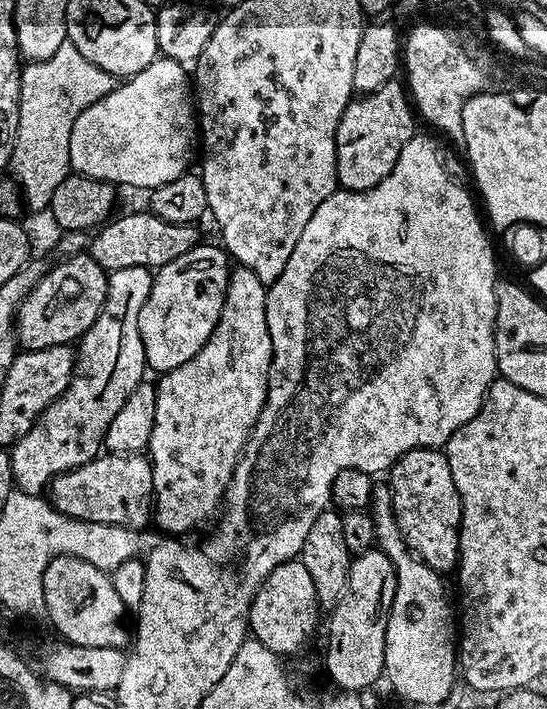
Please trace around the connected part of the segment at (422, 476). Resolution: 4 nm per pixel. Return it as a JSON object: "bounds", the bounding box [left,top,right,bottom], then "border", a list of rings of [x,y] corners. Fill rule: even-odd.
{"bounds":[390,448,460,574],"border":[[[415,448],[390,469],[392,509],[409,549],[435,572],[448,574],[458,564],[460,550],[460,495],[450,474],[447,455],[438,448]]]}

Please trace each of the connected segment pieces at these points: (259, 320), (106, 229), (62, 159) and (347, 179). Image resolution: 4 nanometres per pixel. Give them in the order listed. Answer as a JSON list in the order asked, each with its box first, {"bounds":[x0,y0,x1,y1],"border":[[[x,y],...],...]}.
[{"bounds":[146,267,272,534],"border":[[[233,267],[228,273],[228,289],[222,302],[218,326],[206,346],[190,362],[163,373],[156,384],[154,430],[146,449],[152,461],[154,524],[164,534],[188,534],[200,528],[221,511],[228,483],[240,461],[252,428],[258,422],[268,393],[268,374],[272,371],[272,343],[266,326],[266,286],[249,268]]]},{"bounds":[90,211,202,272],"border":[[[143,211],[128,212],[125,216],[117,215],[109,219],[95,233],[97,236],[93,240],[91,237],[90,255],[94,262],[98,262],[98,266],[104,268],[105,272],[122,270],[126,266],[142,266],[155,270],[166,266],[166,262],[174,262],[174,258],[182,258],[186,250],[195,248],[201,243],[202,236],[196,224],[162,222],[162,218],[158,218],[152,211]]]},{"bounds":[11,43,118,212],"border":[[[64,43],[45,60],[33,60],[23,65],[20,74],[20,105],[18,134],[12,151],[11,175],[22,189],[22,200],[32,212],[51,205],[54,190],[70,175],[70,130],[86,106],[106,94],[118,83],[117,77],[82,58],[70,43]]]},{"bounds":[336,79,414,192],"border":[[[399,79],[388,80],[386,86],[378,86],[378,90],[365,92],[348,101],[346,110],[336,127],[336,179],[341,189],[350,192],[370,190],[382,182],[394,170],[394,162],[398,162],[398,154],[402,154],[402,146],[410,142],[414,135],[412,128],[414,108],[410,103],[409,93]]]}]

